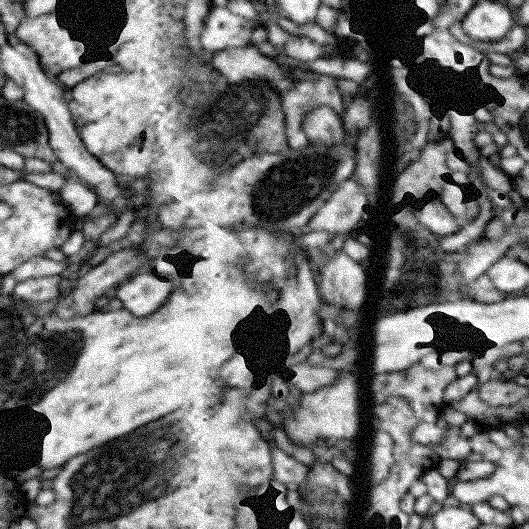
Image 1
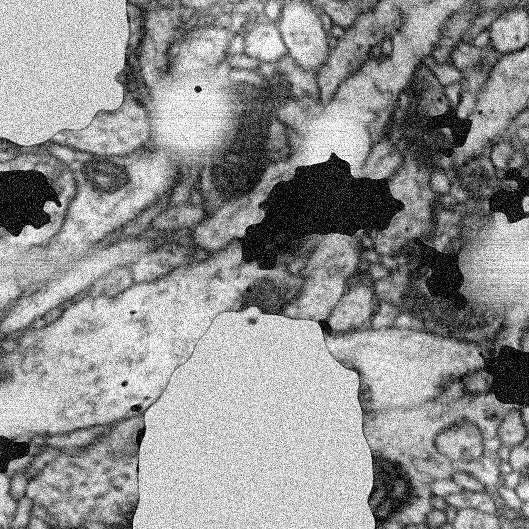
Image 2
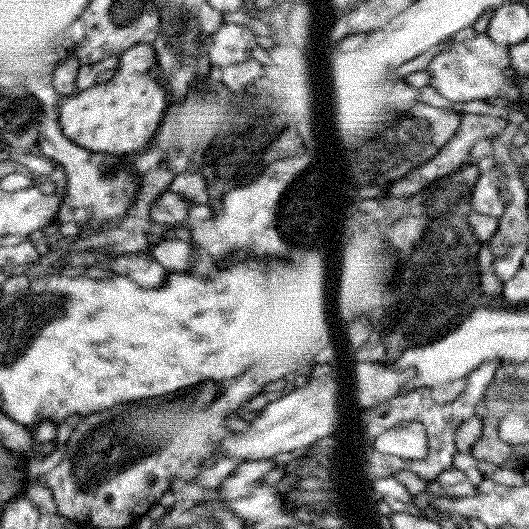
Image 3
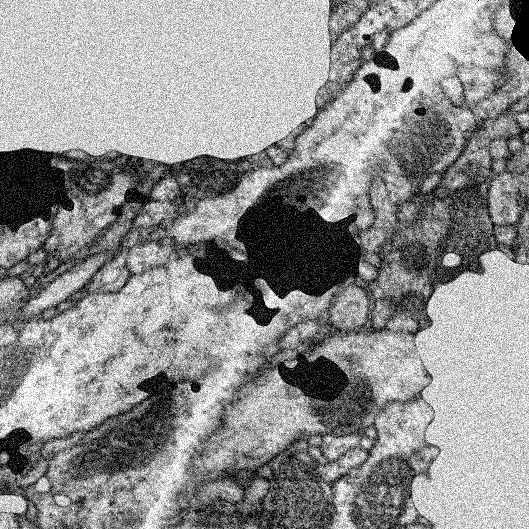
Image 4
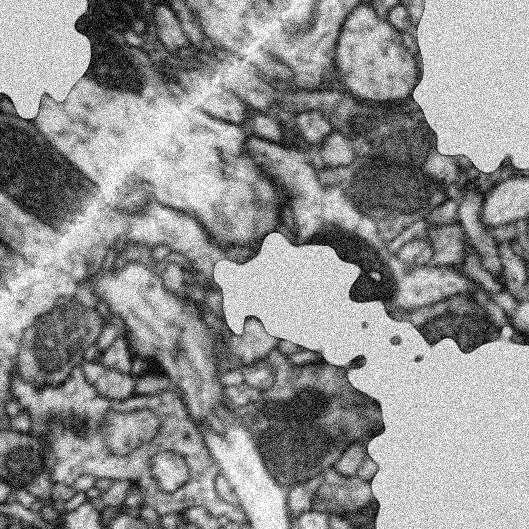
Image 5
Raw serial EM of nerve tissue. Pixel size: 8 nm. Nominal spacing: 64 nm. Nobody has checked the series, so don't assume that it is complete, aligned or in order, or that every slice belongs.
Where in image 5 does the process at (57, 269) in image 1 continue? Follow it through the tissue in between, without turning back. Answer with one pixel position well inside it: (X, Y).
(190, 23)

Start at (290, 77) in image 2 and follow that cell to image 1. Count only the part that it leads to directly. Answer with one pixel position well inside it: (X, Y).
(323, 126)

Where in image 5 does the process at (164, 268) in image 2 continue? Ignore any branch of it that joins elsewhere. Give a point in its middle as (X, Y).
(264, 127)

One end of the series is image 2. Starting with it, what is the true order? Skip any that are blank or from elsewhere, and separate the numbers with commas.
2, 4, 3, 5, 1

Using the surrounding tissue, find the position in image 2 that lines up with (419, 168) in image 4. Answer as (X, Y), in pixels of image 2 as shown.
(423, 170)

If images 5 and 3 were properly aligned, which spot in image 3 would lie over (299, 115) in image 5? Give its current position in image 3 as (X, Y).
(149, 214)

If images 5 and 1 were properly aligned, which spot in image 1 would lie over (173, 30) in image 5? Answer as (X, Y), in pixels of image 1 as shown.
(37, 286)

